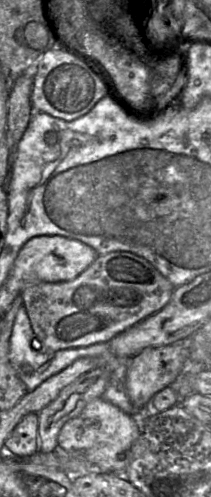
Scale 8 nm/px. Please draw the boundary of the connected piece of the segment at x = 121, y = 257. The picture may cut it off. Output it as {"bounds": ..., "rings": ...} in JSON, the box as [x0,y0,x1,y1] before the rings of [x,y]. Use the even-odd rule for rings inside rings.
{"bounds":[21,251,175,352],"rings":[[[116,251],[98,256],[90,266],[71,281],[40,282],[25,288],[21,302],[32,330],[41,346],[40,351],[54,352],[109,342],[132,325],[161,310],[170,300],[175,287],[149,261],[131,252]]]}

